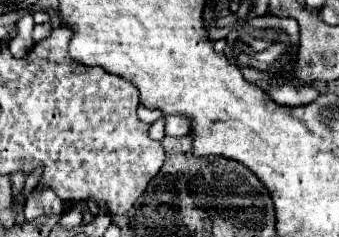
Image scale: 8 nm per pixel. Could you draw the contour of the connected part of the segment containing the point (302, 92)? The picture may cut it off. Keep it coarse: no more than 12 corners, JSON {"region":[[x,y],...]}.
{"region":[[280,85],[270,89],[272,101],[300,107],[318,99],[312,87]]}

